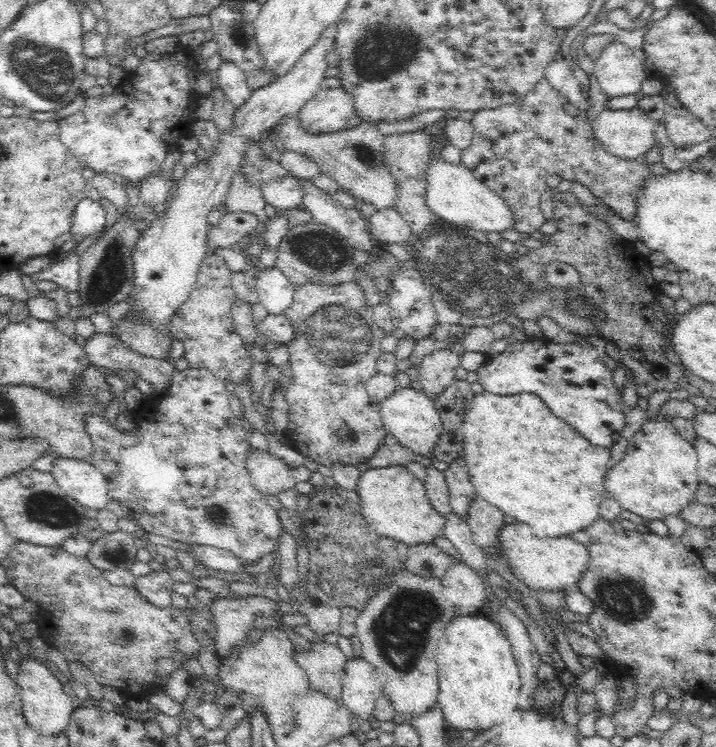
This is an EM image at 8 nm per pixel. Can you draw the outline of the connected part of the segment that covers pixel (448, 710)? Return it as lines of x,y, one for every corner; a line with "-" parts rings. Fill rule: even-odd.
456,614
448,628
444,628
444,644
438,648
436,663
440,670
437,705
441,707
446,725
458,730
481,731
512,716
519,705
521,676
508,639
489,615

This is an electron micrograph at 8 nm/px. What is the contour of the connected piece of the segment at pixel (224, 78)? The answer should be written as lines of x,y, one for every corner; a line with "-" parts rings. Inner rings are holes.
224,61
217,71
217,76
221,91
230,103
239,109
253,92
246,83
246,75
236,66

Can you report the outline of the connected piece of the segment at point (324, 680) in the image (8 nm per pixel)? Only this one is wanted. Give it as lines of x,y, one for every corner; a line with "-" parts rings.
306,639
310,647
306,650
292,646
293,660
306,673
307,688
318,691
328,698
340,701
341,680
347,662
338,645

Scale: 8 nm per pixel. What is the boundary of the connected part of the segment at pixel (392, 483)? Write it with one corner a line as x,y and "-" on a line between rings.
405,466
370,467
364,472
360,472
356,489
361,502
361,514
366,523
374,532
404,542
410,547
422,543
432,543
436,536
443,536
443,529
446,520
431,505
426,498
425,485
420,483

